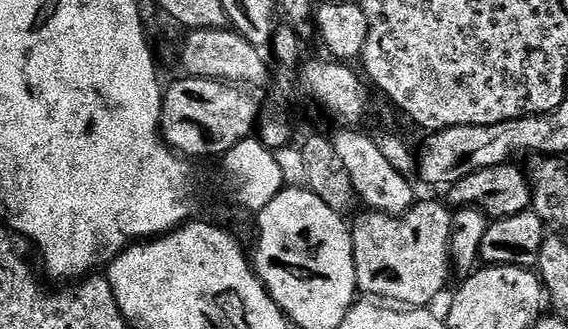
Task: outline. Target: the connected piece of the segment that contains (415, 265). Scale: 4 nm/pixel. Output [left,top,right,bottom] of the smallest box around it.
[352,200,452,308]

